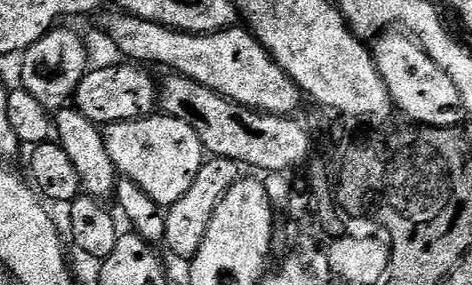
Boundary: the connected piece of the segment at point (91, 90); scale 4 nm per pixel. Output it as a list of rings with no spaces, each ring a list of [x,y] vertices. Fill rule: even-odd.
[[[122,61],[107,69],[89,69],[79,81],[75,94],[75,106],[87,121],[98,125],[108,125],[119,121],[143,119],[152,115],[159,107],[159,83],[148,75],[146,68]]]

